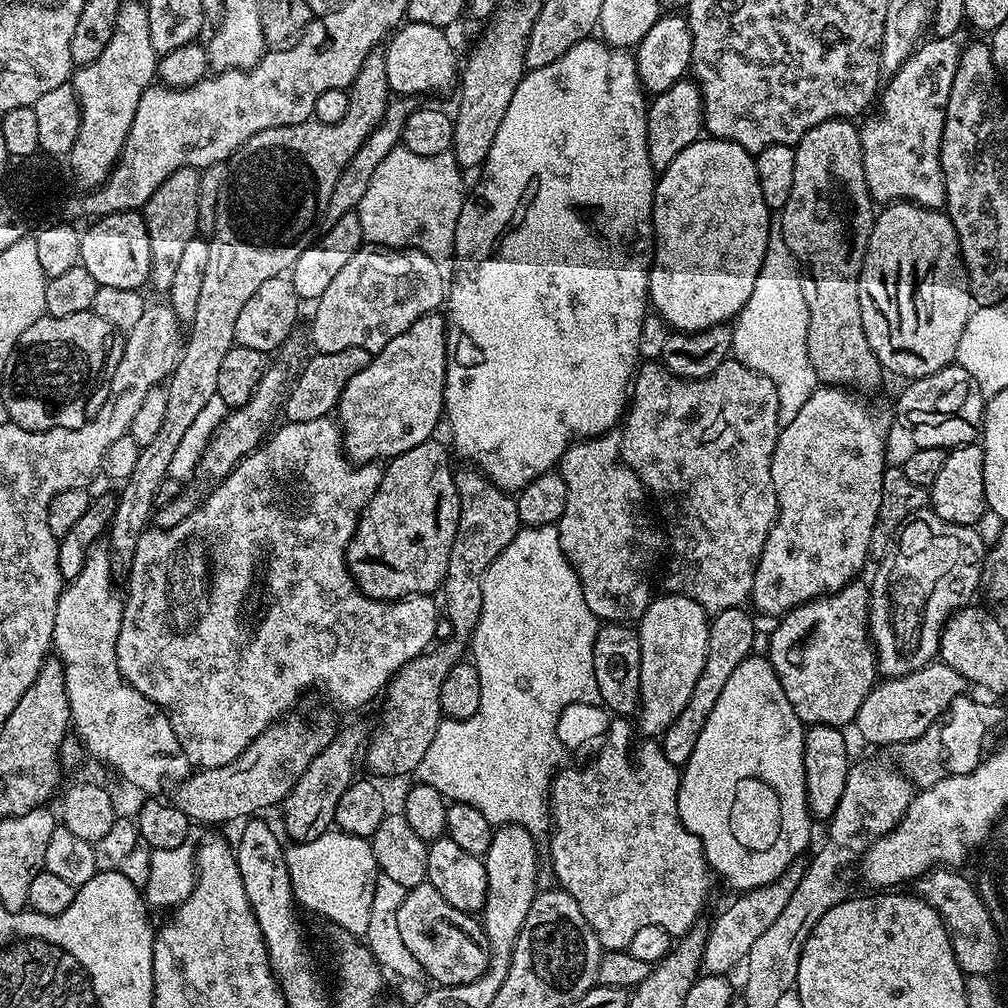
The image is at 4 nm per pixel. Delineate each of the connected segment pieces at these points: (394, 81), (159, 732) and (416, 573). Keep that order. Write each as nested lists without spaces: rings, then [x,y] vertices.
[[[411,22],[391,33],[382,55],[386,62],[388,87],[397,97],[420,98],[423,92],[440,92],[457,83],[458,60],[456,64],[456,52],[448,41],[448,34],[438,26]]]
[[[97,546],[92,549],[92,555],[88,557],[86,566],[82,570],[82,574],[78,574],[78,578],[67,581],[66,587],[58,598],[58,610],[54,610],[54,634],[52,635],[52,648],[58,657],[60,664],[64,668],[64,685],[66,686],[66,698],[70,704],[70,714],[72,715],[71,727],[74,729],[74,735],[77,740],[84,746],[85,753],[89,757],[92,756],[96,760],[101,760],[104,764],[109,764],[112,768],[120,771],[120,776],[128,784],[133,784],[136,788],[148,792],[144,794],[156,794],[163,784],[167,786],[175,786],[184,780],[187,776],[193,775],[194,769],[192,763],[186,758],[186,754],[182,750],[182,746],[178,742],[178,738],[174,734],[174,726],[170,726],[170,718],[164,713],[158,705],[150,702],[150,698],[143,696],[138,690],[134,690],[134,686],[130,686],[126,682],[126,678],[118,670],[118,654],[116,653],[116,643],[118,642],[118,630],[122,626],[122,614],[124,613],[124,600],[115,592],[116,584],[114,581],[114,573],[112,571],[112,558],[109,549],[104,546]]]
[[[427,440],[422,446],[414,446],[414,450],[391,457],[379,490],[370,497],[356,521],[356,533],[348,543],[344,559],[348,562],[348,573],[370,598],[400,600],[403,596],[427,596],[443,585],[450,562],[450,546],[454,546],[454,534],[458,530],[460,491],[456,488],[453,457],[438,441]]]

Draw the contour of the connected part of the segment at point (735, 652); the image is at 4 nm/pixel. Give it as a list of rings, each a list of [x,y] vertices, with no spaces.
[[[747,607],[731,608],[715,613],[708,625],[708,649],[706,650],[706,666],[702,666],[702,674],[694,686],[694,694],[690,694],[690,702],[686,702],[686,710],[670,722],[662,737],[662,747],[666,758],[677,766],[683,766],[694,750],[694,742],[698,742],[698,734],[702,734],[702,726],[706,726],[706,718],[710,710],[714,710],[714,702],[722,695],[722,686],[726,686],[730,674],[750,655],[751,642],[758,629],[758,624],[752,621],[753,613]]]

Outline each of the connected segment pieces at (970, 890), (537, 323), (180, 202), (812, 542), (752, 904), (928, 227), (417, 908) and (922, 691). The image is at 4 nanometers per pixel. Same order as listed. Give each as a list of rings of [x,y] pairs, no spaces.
[[[941,866],[919,877],[914,884],[915,895],[928,901],[936,908],[936,912],[948,928],[948,936],[952,940],[954,958],[965,976],[995,973],[996,963],[1000,960],[1000,936],[994,921],[988,913],[983,900],[973,881],[959,876],[959,871],[948,866]]]
[[[589,38],[570,46],[562,58],[550,62],[550,66],[533,68],[525,71],[522,82],[518,82],[518,90],[514,90],[514,98],[510,98],[510,107],[506,110],[506,118],[502,118],[502,126],[498,126],[498,135],[494,137],[494,146],[490,146],[490,154],[485,158],[482,171],[479,173],[480,181],[476,189],[467,193],[462,210],[458,214],[458,226],[454,230],[454,261],[456,269],[453,270],[450,287],[446,292],[446,319],[448,322],[448,361],[446,362],[446,382],[444,383],[444,416],[446,428],[452,431],[451,447],[456,447],[455,455],[476,456],[475,467],[483,472],[489,480],[493,480],[499,488],[505,490],[519,490],[524,488],[534,478],[553,471],[559,465],[564,451],[578,440],[588,440],[591,436],[602,436],[605,432],[613,431],[621,423],[626,412],[626,405],[630,400],[630,385],[634,379],[634,373],[641,359],[639,352],[639,338],[642,334],[645,316],[650,312],[648,298],[648,270],[652,267],[654,255],[654,237],[652,235],[652,203],[656,193],[658,173],[653,170],[650,162],[650,154],[646,146],[646,130],[648,129],[648,105],[645,93],[640,86],[638,70],[636,69],[636,57],[631,51],[623,48],[614,48],[605,44],[603,39]]]
[[[183,168],[166,178],[158,190],[144,204],[142,215],[150,238],[150,262],[152,278],[150,288],[166,294],[174,283],[174,273],[180,264],[184,247],[198,234],[198,182],[200,172],[194,168]]]
[[[818,386],[810,398],[798,410],[794,418],[794,424],[785,424],[781,427],[780,437],[776,443],[776,449],[772,455],[772,481],[776,491],[776,522],[773,524],[770,534],[766,538],[766,546],[760,555],[760,562],[756,567],[754,586],[752,587],[751,603],[756,603],[757,613],[765,612],[771,618],[779,618],[790,609],[799,604],[805,604],[816,600],[820,596],[826,596],[830,592],[836,592],[839,588],[845,588],[853,583],[854,578],[864,568],[864,563],[870,560],[870,538],[874,534],[874,522],[878,518],[878,510],[882,506],[882,482],[884,481],[884,439],[888,436],[892,424],[894,428],[894,412],[891,407],[883,408],[880,404],[868,405],[864,400],[855,400],[853,393],[844,386]]]
[[[794,863],[774,882],[735,897],[736,901],[713,922],[712,929],[709,927],[704,937],[702,968],[707,975],[723,976],[731,973],[731,968],[736,968],[739,964],[741,967],[747,961],[754,942],[758,942],[758,937],[765,930],[770,930],[770,926],[774,926],[778,914],[786,910],[786,902],[790,902],[790,894],[794,894],[804,870],[803,863]]]
[[[892,202],[881,208],[884,209],[876,212],[876,221],[872,223],[872,233],[868,239],[858,282],[858,302],[862,306],[862,330],[866,334],[866,342],[870,342],[870,350],[874,350],[878,358],[881,369],[885,373],[893,372],[896,376],[905,376],[905,381],[911,382],[947,368],[955,361],[962,330],[966,330],[966,322],[972,317],[974,311],[972,288],[968,285],[968,270],[964,267],[964,259],[960,253],[958,234],[954,230],[954,222],[950,222],[947,211],[923,208],[907,202]]]
[[[425,882],[408,889],[402,906],[398,906],[398,931],[406,950],[418,958],[424,976],[437,985],[474,982],[487,969],[488,942],[483,924],[473,913],[450,906],[432,884]]]
[[[933,662],[914,670],[909,676],[884,678],[870,690],[866,702],[858,710],[854,728],[868,744],[899,746],[917,739],[934,728],[936,719],[948,712],[959,696],[965,695],[966,682],[950,666]]]

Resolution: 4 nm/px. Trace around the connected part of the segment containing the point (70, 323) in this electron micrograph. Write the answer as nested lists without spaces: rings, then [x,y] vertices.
[[[89,310],[82,314],[70,314],[66,318],[44,315],[34,322],[34,326],[30,326],[30,330],[26,330],[26,334],[22,334],[22,338],[18,338],[16,349],[8,360],[8,369],[2,373],[2,402],[8,411],[8,420],[31,432],[51,428],[81,428],[89,419],[88,403],[92,395],[111,381],[123,349],[124,336],[110,326],[106,318],[98,318],[96,312]]]

